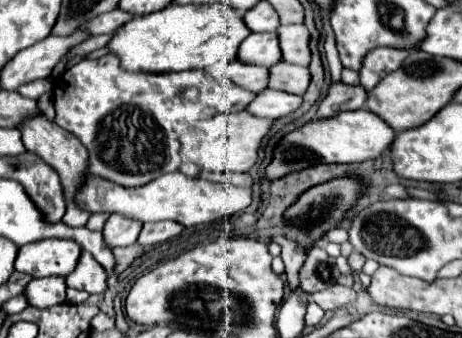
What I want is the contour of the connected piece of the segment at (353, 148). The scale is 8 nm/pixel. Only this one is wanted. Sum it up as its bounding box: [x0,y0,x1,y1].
[265,109,395,181]

